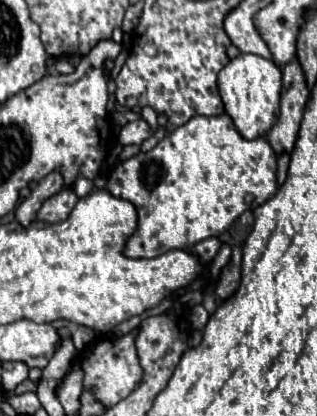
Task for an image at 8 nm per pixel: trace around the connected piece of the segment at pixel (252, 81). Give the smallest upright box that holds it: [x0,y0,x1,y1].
[218,55,282,141]

